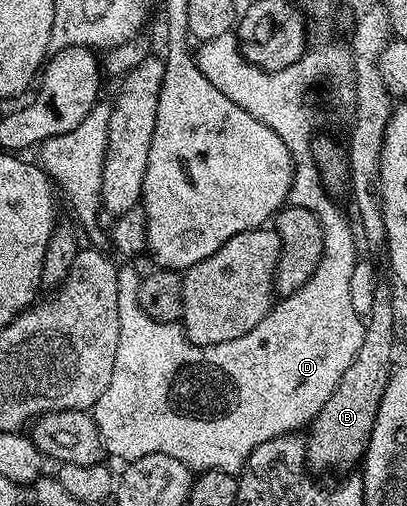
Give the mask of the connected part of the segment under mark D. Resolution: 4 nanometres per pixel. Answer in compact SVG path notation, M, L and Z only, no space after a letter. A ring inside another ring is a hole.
M295 164L289 200L290 203L305 206L305 210L313 210L313 214L317 214L325 238L321 262L317 266L317 270L313 270L313 278L309 278L309 282L305 282L305 286L301 286L301 290L297 290L297 294L282 297L272 307L270 314L261 318L261 322L257 326L253 326L253 330L249 330L249 334L245 334L241 338L233 338L233 342L221 342L203 348L200 344L193 343L178 323L166 324L149 318L149 314L145 314L145 310L141 310L139 305L140 273L137 274L133 269L125 268L125 266L119 268L117 274L117 318L119 319L117 362L113 362L113 378L109 378L109 386L105 386L105 394L101 394L101 398L93 409L97 430L101 434L103 447L108 457L116 456L117 459L123 460L122 462L130 462L137 458L145 458L145 454L169 454L169 458L177 458L181 462L185 462L192 470L205 472L221 470L239 474L242 473L243 463L245 468L251 459L253 450L257 450L257 446L261 446L261 442L269 442L278 436L294 433L298 429L295 428L298 424L306 425L315 419L315 415L323 409L324 402L329 399L335 387L341 382L345 370L349 370L353 358L357 358L357 350L361 350L365 331L364 317L359 317L359 312L355 309L355 296L351 293L351 279L355 276L355 264L357 264L355 253L357 236L351 233L351 224L347 221L346 214L331 201L330 195L332 196L332 193L325 187L323 180L311 180L311 176L305 172L305 164Z

